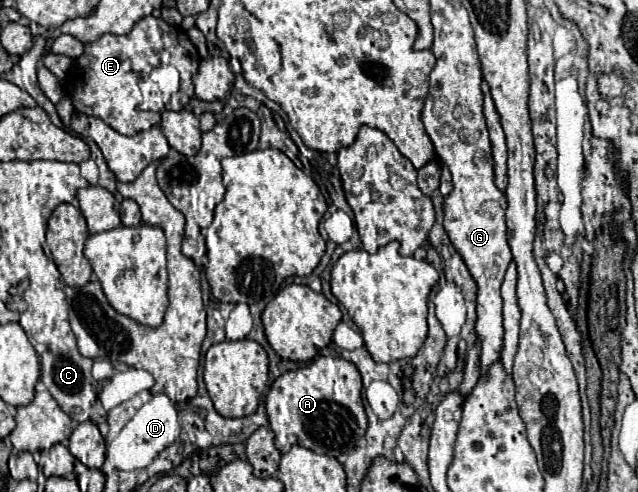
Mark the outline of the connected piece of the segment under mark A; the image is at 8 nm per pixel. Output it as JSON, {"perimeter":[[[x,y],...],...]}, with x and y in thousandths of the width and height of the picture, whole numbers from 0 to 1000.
{"perimeter":[[[500,722],[481,746],[450,754],[431,770],[418,799],[415,827],[437,921],[450,921],[459,904],[472,904],[513,929],[531,929],[566,904],[575,872],[566,787],[560,746],[538,726],[519,722]]]}

